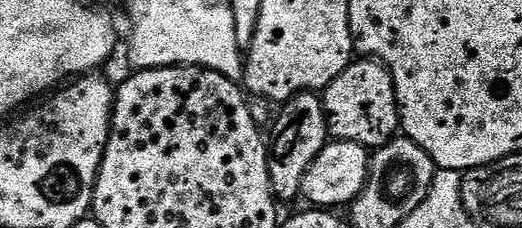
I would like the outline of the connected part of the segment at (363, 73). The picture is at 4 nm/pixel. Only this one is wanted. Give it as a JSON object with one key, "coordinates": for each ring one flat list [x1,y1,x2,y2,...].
{"coordinates":[[356,59,323,90,328,132,337,141,358,143,375,151,390,143,400,129,400,108,388,68,375,59]]}

